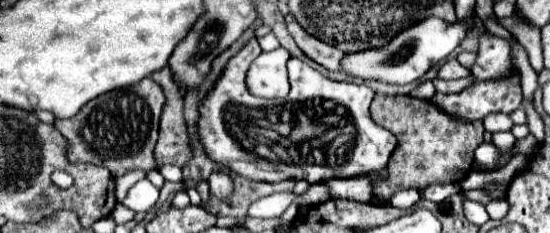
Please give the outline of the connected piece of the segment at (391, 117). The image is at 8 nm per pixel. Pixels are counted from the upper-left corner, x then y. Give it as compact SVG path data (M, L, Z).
M376 95L370 107L372 119L396 135L398 147L388 161L390 177L374 183L374 195L390 199L400 189L424 189L432 183L462 181L474 163L474 149L484 141L482 121L464 121L448 115L436 103L410 95Z

